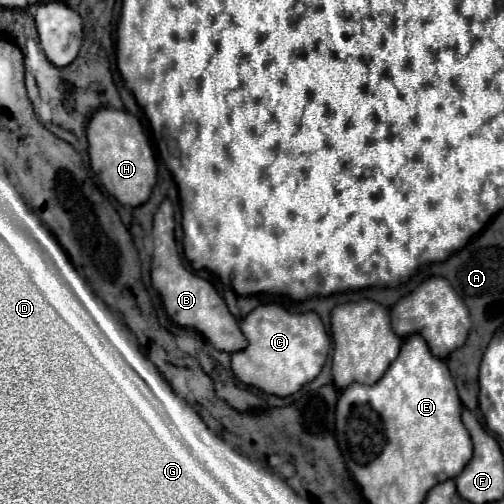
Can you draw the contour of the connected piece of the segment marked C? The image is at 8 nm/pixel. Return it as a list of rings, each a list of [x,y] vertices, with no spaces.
[[[264,304],[254,308],[240,326],[248,338],[248,348],[232,354],[232,370],[242,384],[286,398],[320,374],[330,350],[330,338],[316,312],[290,314],[278,304]]]

